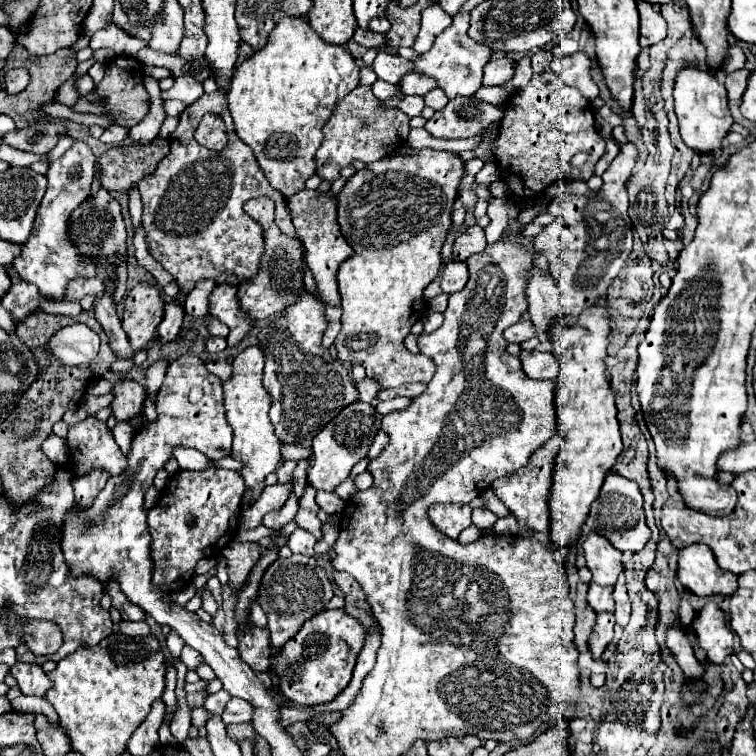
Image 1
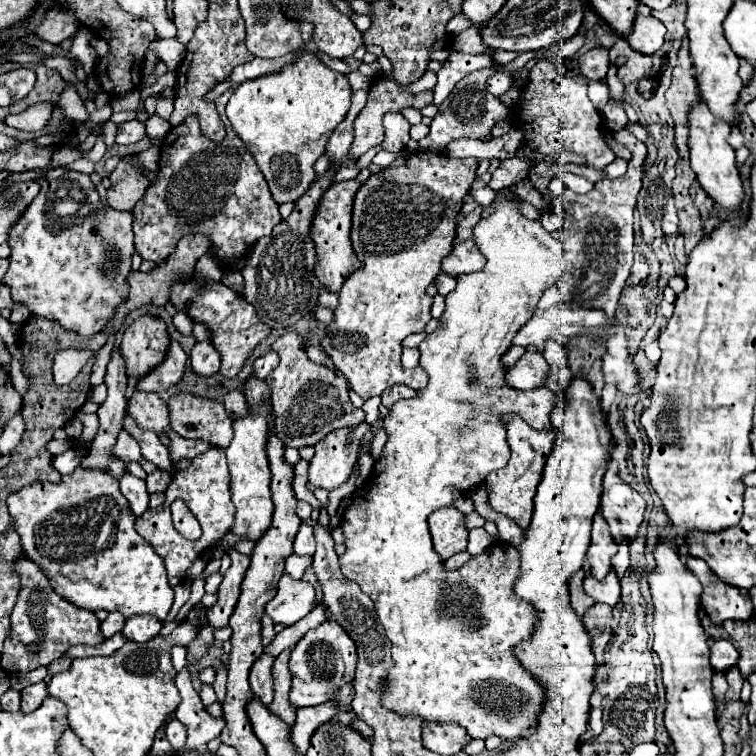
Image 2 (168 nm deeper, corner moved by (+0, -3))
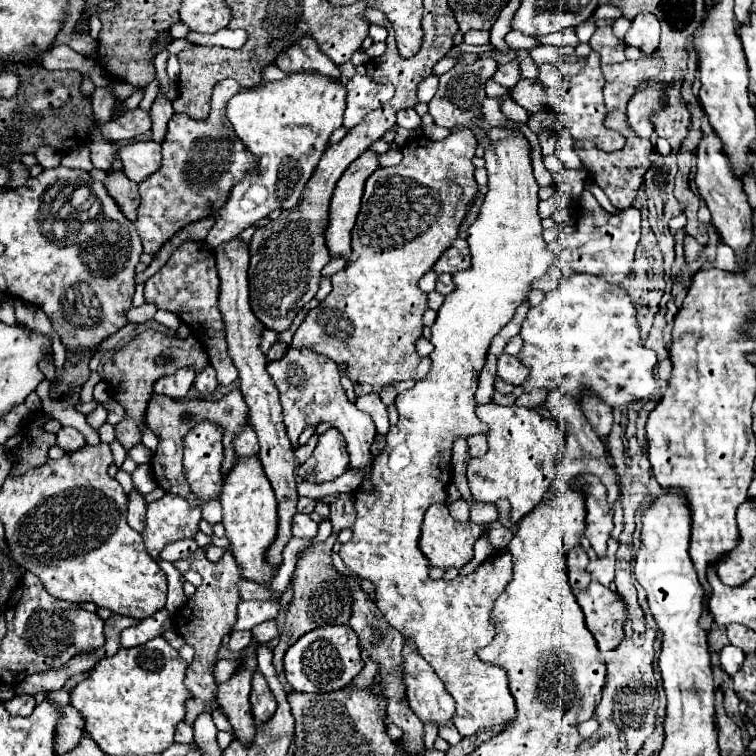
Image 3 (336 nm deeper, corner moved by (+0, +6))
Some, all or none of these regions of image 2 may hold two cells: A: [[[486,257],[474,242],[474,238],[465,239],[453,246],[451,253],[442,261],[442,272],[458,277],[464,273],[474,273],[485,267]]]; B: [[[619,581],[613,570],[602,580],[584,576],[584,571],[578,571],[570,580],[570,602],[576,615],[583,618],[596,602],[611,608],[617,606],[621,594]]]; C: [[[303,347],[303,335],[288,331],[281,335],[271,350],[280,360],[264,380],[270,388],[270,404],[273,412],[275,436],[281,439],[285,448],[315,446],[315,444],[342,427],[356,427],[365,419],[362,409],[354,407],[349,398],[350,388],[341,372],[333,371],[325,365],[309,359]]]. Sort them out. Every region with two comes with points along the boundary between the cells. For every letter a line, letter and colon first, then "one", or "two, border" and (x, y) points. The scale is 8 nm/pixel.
A: one
B: two, border (584, 576), (581, 583), (582, 588), (595, 602)
C: one

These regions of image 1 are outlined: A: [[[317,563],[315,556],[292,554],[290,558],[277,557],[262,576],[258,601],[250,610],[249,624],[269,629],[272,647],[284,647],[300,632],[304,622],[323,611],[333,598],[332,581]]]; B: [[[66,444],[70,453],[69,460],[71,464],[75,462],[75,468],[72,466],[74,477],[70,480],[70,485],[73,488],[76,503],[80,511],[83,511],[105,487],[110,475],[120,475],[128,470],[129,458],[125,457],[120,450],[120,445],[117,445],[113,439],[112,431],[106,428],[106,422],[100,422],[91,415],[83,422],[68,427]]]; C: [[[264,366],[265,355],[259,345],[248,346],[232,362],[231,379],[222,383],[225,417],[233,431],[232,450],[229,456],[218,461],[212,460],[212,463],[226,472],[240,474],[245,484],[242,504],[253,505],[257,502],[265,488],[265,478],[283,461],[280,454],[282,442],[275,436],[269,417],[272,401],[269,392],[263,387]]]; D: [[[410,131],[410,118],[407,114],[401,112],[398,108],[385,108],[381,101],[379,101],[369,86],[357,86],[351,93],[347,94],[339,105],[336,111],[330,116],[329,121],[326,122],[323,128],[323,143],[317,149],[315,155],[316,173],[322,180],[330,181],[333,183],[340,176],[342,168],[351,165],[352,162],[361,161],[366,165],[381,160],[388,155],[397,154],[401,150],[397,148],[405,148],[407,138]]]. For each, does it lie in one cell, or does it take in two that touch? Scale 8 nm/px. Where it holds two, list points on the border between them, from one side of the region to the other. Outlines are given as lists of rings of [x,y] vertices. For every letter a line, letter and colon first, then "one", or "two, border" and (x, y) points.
A: two, border (257, 601), (264, 611), (268, 628)
B: two, border (110, 474), (103, 468), (95, 467), (74, 475)
C: two, border (230, 454), (242, 465), (238, 472)
D: one

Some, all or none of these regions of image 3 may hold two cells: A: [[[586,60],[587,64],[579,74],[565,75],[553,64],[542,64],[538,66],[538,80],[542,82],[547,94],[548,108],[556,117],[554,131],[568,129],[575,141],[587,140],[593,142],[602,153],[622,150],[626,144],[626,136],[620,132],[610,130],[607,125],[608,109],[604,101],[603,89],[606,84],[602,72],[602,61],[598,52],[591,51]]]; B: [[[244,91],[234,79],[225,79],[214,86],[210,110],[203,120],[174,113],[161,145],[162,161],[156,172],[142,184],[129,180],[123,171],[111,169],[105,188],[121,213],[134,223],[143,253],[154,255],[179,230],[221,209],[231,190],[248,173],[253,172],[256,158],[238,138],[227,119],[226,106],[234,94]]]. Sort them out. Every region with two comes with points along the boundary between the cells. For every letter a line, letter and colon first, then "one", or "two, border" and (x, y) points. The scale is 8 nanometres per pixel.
A: one
B: two, border (138, 184), (139, 202), (137, 217), (134, 223)

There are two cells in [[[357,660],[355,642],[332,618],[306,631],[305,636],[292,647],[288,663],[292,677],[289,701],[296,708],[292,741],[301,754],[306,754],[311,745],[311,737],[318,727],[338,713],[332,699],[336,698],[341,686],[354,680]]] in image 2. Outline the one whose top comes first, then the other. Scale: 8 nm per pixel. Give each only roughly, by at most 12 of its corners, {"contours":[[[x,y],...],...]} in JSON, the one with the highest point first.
{"contours":[[[332,618],[290,653],[294,708],[354,680],[355,642]],[[332,702],[296,708],[292,741],[306,754],[318,727],[338,713]]]}

